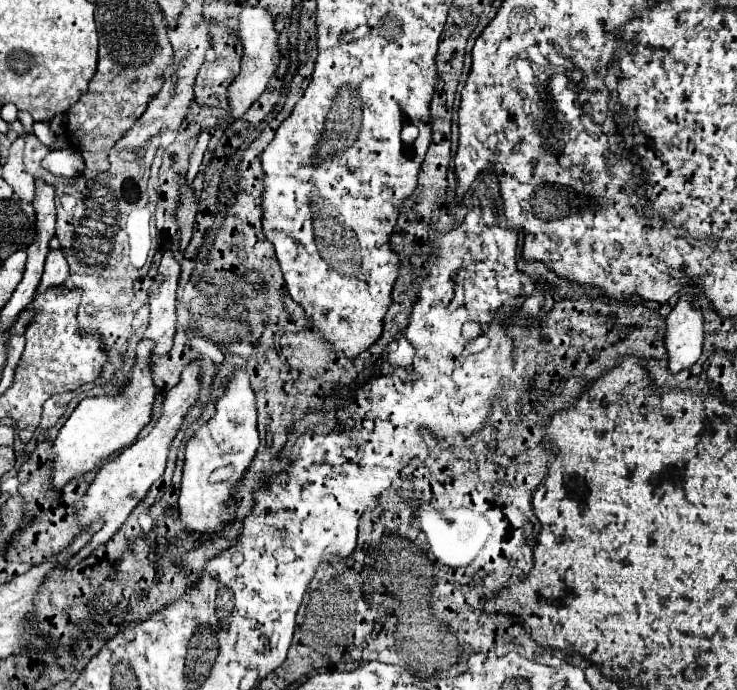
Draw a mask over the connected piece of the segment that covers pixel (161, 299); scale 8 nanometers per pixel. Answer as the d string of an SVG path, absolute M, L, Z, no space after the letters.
M172 249L162 255L158 275L150 287L150 327L144 339L156 343L154 355L164 355L172 347L176 333L176 289L180 279L180 263L174 259Z

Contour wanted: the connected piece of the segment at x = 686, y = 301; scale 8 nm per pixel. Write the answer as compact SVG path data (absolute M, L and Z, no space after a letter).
M682 295L666 317L664 345L668 353L670 375L694 365L700 359L704 343L702 311L692 305L692 295Z

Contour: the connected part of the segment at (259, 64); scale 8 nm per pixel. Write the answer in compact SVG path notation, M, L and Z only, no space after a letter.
M244 7L240 13L240 39L244 45L244 57L242 57L242 71L234 79L234 83L228 89L228 103L230 103L230 121L242 117L250 105L264 93L268 81L274 77L280 61L278 51L278 33L274 29L274 19L270 11L260 7Z

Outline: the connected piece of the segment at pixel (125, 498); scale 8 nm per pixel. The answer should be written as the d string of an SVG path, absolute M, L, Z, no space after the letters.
M192 361L182 371L180 383L166 393L164 413L162 413L158 425L152 429L152 433L148 437L144 437L144 439L138 439L134 445L124 449L120 457L116 457L112 463L106 463L102 467L102 471L98 473L98 477L90 485L86 497L82 499L82 505L78 505L78 519L82 521L84 529L86 529L86 525L90 525L90 521L96 521L96 519L102 519L104 527L98 533L94 533L92 543L86 545L86 549L82 549L82 553L78 553L78 557L68 561L68 567L78 565L94 549L104 545L126 523L126 519L132 513L132 509L146 497L150 485L164 475L170 445L172 445L172 441L174 441L174 437L176 437L176 433L178 433L188 409L198 401L198 391L200 391L200 363Z

